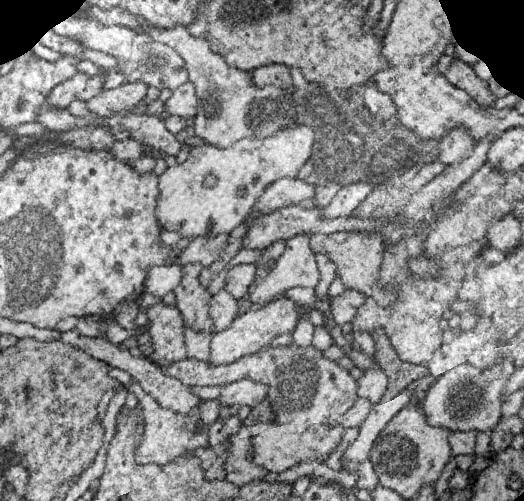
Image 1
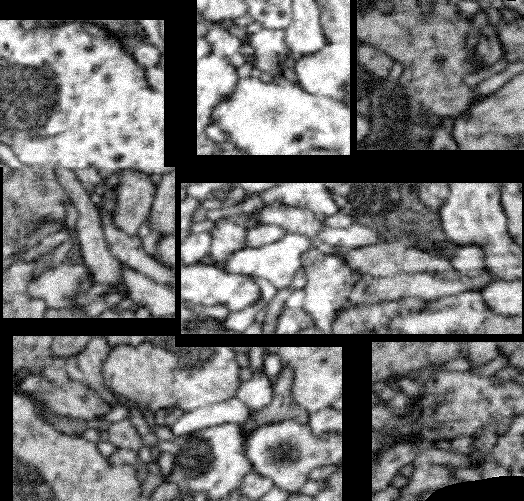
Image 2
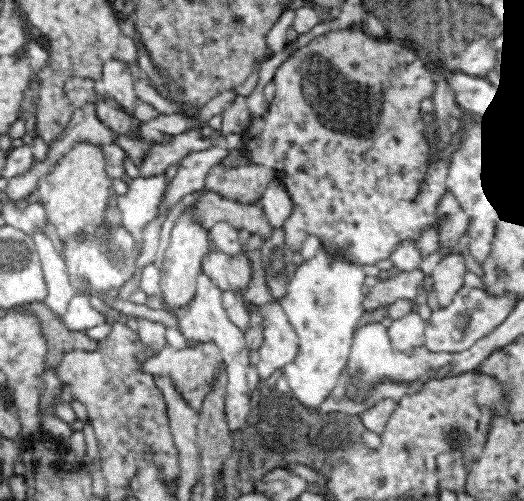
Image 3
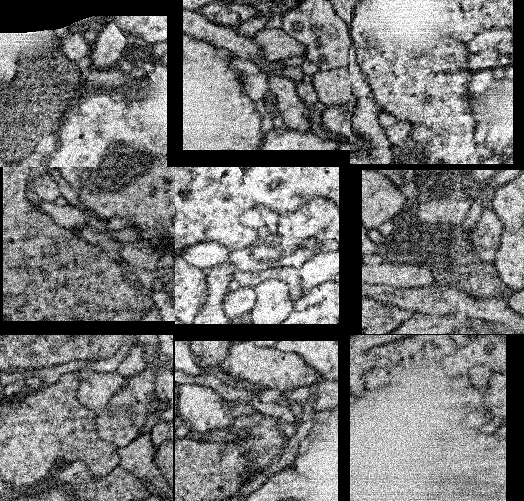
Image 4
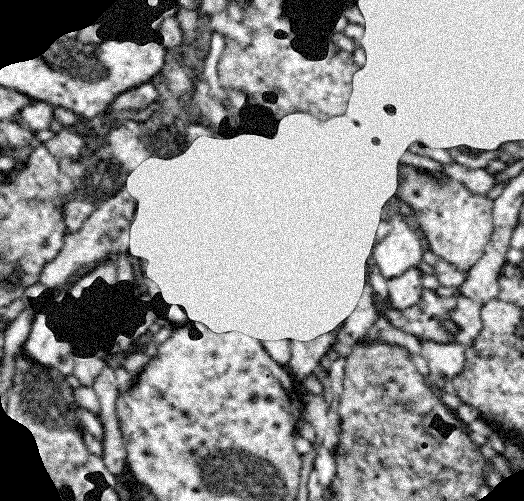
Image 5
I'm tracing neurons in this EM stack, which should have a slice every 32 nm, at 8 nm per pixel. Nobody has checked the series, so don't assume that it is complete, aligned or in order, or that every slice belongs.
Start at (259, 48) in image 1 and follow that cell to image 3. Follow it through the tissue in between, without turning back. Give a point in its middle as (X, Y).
(432, 438)

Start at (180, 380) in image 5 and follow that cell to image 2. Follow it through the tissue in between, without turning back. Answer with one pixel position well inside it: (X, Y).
(64, 108)

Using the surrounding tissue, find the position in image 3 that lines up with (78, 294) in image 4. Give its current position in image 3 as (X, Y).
(198, 52)

